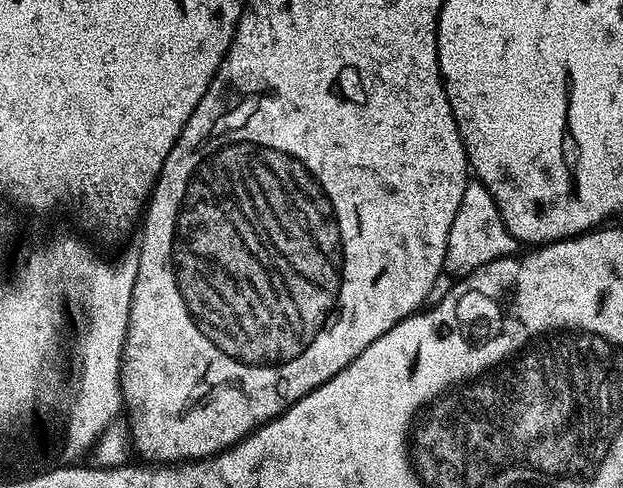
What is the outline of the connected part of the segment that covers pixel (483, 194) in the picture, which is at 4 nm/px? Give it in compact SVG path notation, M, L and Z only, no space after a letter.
M478 182L468 183L466 194L462 194L462 202L458 206L458 214L454 214L454 226L450 226L444 271L453 278L469 276L474 270L498 258L513 255L514 248L512 247L514 247L512 235L506 230L498 214L498 206L494 198L490 198L488 191Z

